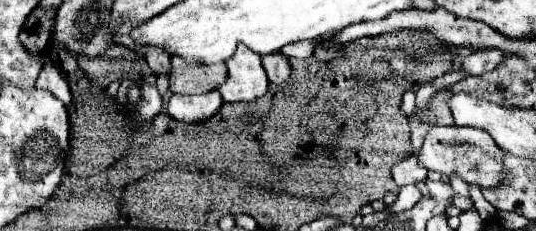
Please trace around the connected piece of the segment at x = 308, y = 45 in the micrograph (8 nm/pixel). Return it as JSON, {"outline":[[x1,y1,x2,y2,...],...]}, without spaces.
{"outline":[[301,40,301,42,295,42,295,44,287,44,281,52,285,54,285,56,293,56,293,58,309,58,313,52,315,52,315,48,317,48,317,44,321,42,317,40]]}

